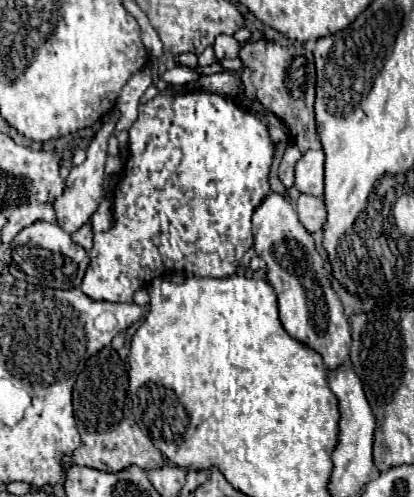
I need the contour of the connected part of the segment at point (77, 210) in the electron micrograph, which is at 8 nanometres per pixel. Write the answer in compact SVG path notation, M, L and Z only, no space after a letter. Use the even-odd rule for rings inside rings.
M106 121L106 123L100 127L100 131L96 133L96 137L92 139L92 143L90 143L90 147L88 147L88 151L86 151L86 161L84 161L82 165L72 167L68 179L64 181L64 183L66 183L64 193L52 201L52 207L54 207L54 211L56 211L56 223L58 223L64 231L68 231L68 233L78 231L78 229L92 217L92 213L96 211L96 207L98 207L98 203L100 203L100 199L102 199L104 163L106 163L106 155L108 155L108 151L106 151L106 149L108 149L108 143L106 143L106 141L110 139L112 133L114 133L114 123Z

